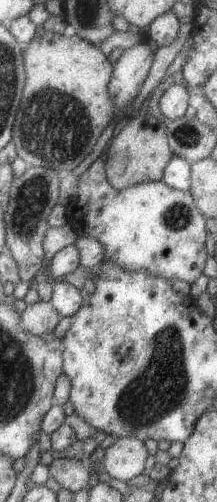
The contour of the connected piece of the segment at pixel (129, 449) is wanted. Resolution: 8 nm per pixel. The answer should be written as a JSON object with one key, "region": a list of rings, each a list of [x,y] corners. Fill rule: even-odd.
{"region":[[[117,437],[117,440],[105,449],[102,470],[119,481],[127,481],[143,473],[148,452],[144,442],[134,437]]]}

